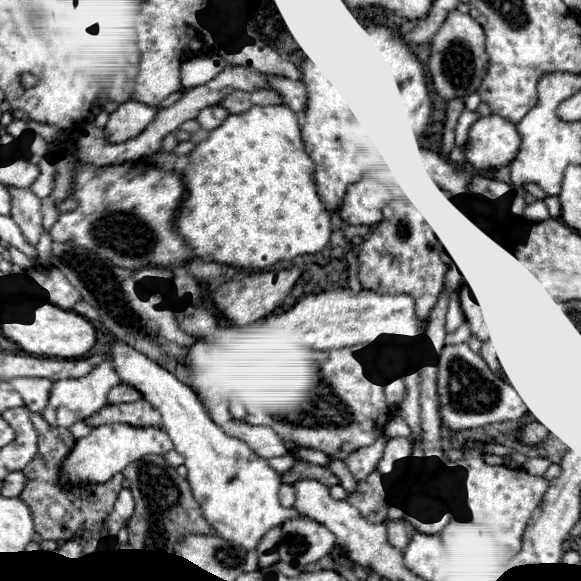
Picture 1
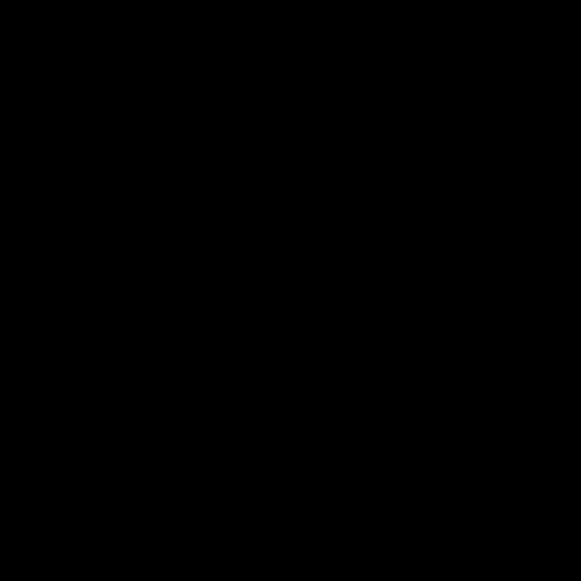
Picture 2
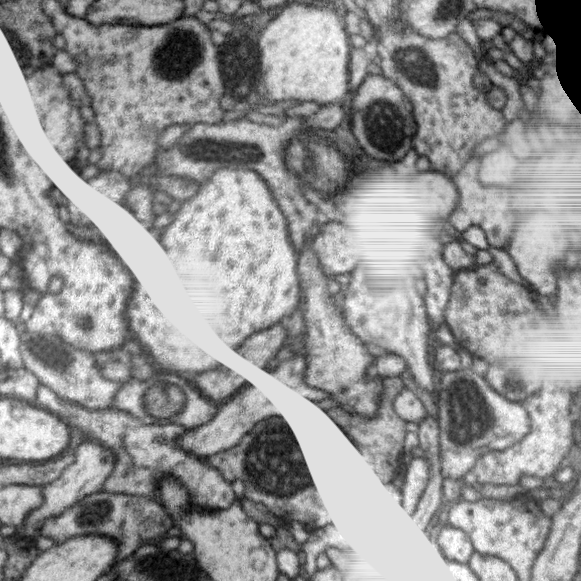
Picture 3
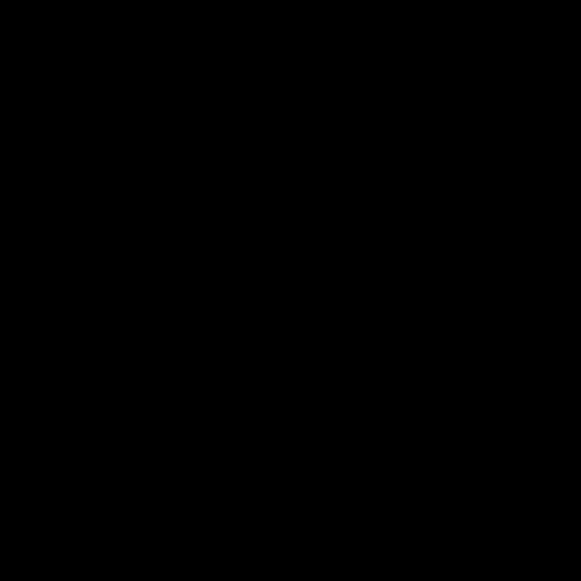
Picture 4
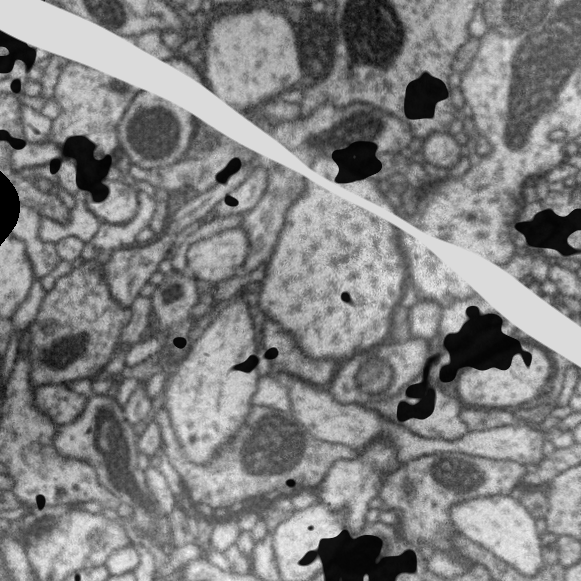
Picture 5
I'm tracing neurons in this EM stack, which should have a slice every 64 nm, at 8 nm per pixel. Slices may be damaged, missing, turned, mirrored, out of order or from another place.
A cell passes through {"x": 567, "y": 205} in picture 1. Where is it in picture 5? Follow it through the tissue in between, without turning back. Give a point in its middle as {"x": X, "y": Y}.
{"x": 0, "y": 274}

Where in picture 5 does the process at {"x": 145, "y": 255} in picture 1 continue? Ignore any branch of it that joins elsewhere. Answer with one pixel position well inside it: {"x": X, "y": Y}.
{"x": 521, "y": 88}

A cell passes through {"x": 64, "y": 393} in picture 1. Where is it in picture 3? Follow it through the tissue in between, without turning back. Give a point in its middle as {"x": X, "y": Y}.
{"x": 84, "y": 478}

